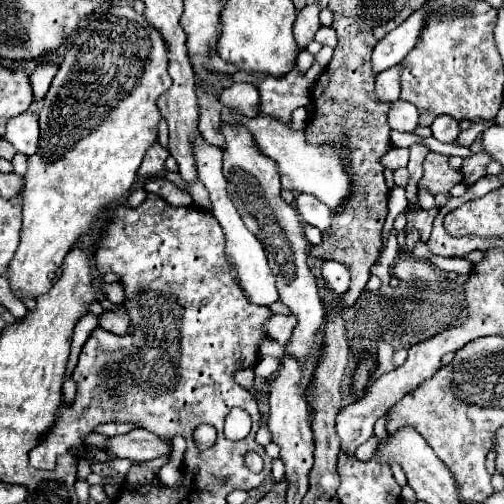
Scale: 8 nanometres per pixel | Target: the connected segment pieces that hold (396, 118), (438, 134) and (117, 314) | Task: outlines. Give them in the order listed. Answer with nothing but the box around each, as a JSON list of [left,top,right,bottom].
[[389,99,419,131],[431,115,461,143],[99,311,129,335]]

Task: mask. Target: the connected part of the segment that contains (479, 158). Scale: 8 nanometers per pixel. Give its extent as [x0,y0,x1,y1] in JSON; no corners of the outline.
[461,151,493,185]

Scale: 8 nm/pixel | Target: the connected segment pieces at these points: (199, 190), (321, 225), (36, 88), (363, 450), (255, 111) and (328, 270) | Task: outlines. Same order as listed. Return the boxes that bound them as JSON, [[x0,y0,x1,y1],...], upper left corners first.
[[187,183,211,213],[297,193,333,233],[29,59,57,105],[355,439,377,459],[221,83,261,117],[323,261,351,295]]

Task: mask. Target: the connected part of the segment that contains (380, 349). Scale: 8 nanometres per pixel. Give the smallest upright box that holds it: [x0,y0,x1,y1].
[372,339,396,381]

